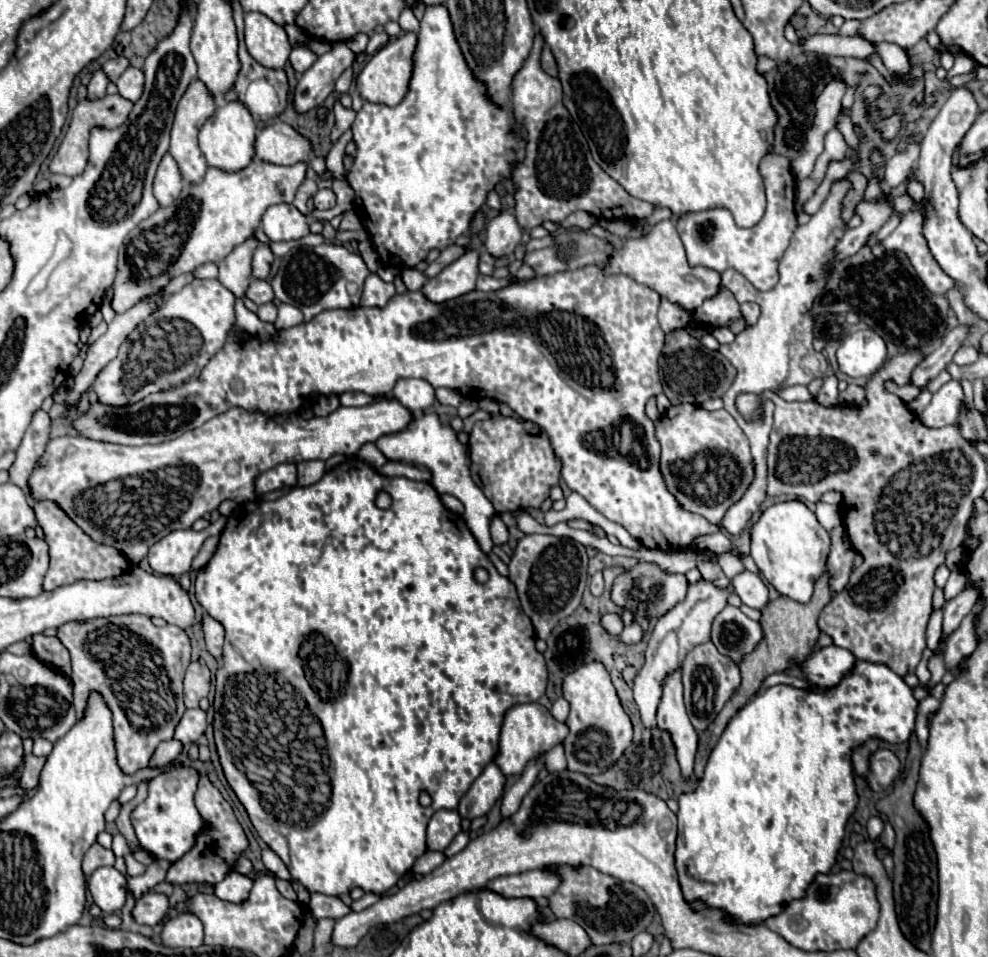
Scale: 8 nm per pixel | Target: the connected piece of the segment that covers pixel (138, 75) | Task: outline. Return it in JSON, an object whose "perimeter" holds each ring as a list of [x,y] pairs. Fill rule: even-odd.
{"perimeter":[[[128,68],[118,80],[116,80],[118,92],[120,96],[124,96],[130,102],[136,102],[142,96],[142,88],[144,88],[144,74],[138,68]]]}

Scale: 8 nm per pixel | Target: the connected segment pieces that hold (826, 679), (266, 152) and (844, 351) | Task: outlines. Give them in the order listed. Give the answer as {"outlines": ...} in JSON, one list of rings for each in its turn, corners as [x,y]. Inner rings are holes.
{"outlines":[[[[828,646],[810,654],[810,658],[804,664],[800,664],[800,670],[812,684],[832,688],[838,686],[842,678],[854,670],[854,664],[856,658],[852,652],[846,652],[838,646]]],[[[284,122],[266,124],[258,132],[254,148],[260,160],[280,166],[292,166],[300,160],[308,160],[310,154],[310,142]]],[[[858,330],[840,342],[836,358],[842,374],[868,378],[884,364],[886,344],[874,330]]]]}

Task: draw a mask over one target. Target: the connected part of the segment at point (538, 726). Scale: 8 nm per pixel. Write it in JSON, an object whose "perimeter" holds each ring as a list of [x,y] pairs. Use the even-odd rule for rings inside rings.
{"perimeter":[[[532,702],[514,706],[506,712],[504,726],[500,732],[500,748],[494,762],[506,776],[520,776],[528,766],[528,762],[534,762],[540,756],[548,754],[554,746],[558,746],[566,738],[566,732],[568,732],[566,724],[554,720],[554,716],[542,704]]]}

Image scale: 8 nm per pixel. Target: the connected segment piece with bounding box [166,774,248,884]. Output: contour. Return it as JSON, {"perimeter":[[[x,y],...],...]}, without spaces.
{"perimeter":[[[206,774],[200,776],[198,790],[194,794],[194,804],[196,804],[200,816],[206,820],[208,828],[198,834],[198,840],[190,852],[184,854],[178,862],[174,862],[170,866],[170,870],[166,874],[168,884],[218,884],[230,872],[230,868],[234,866],[238,856],[248,846],[246,834],[244,834],[242,826],[238,824],[232,806],[224,800],[220,790],[210,782],[210,778]]]}

